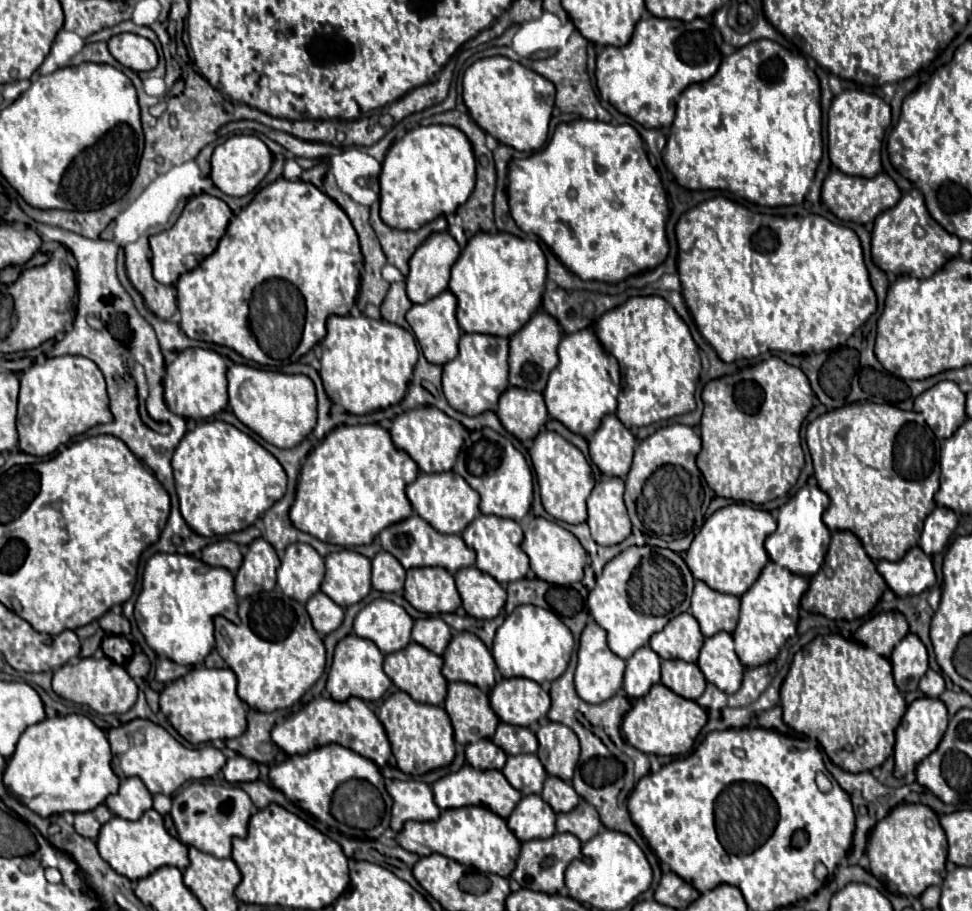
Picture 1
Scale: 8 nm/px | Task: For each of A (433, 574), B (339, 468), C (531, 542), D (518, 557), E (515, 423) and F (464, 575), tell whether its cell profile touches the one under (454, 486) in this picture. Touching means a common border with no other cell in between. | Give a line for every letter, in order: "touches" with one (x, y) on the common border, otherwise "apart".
A: apart
B: touches (406, 494)
C: apart
D: touches (469, 523)
E: apart
F: apart

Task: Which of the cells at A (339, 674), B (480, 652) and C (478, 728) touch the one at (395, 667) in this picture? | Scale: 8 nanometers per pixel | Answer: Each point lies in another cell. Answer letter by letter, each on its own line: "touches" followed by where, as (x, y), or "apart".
A: touches (386, 673)
B: touches (442, 668)
C: touches (446, 694)

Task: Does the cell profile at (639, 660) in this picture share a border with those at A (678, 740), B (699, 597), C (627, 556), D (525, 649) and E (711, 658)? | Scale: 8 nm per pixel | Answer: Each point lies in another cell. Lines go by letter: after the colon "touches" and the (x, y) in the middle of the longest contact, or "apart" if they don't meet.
A: touches (646, 693)
B: apart
C: touches (636, 650)
D: apart
E: apart

